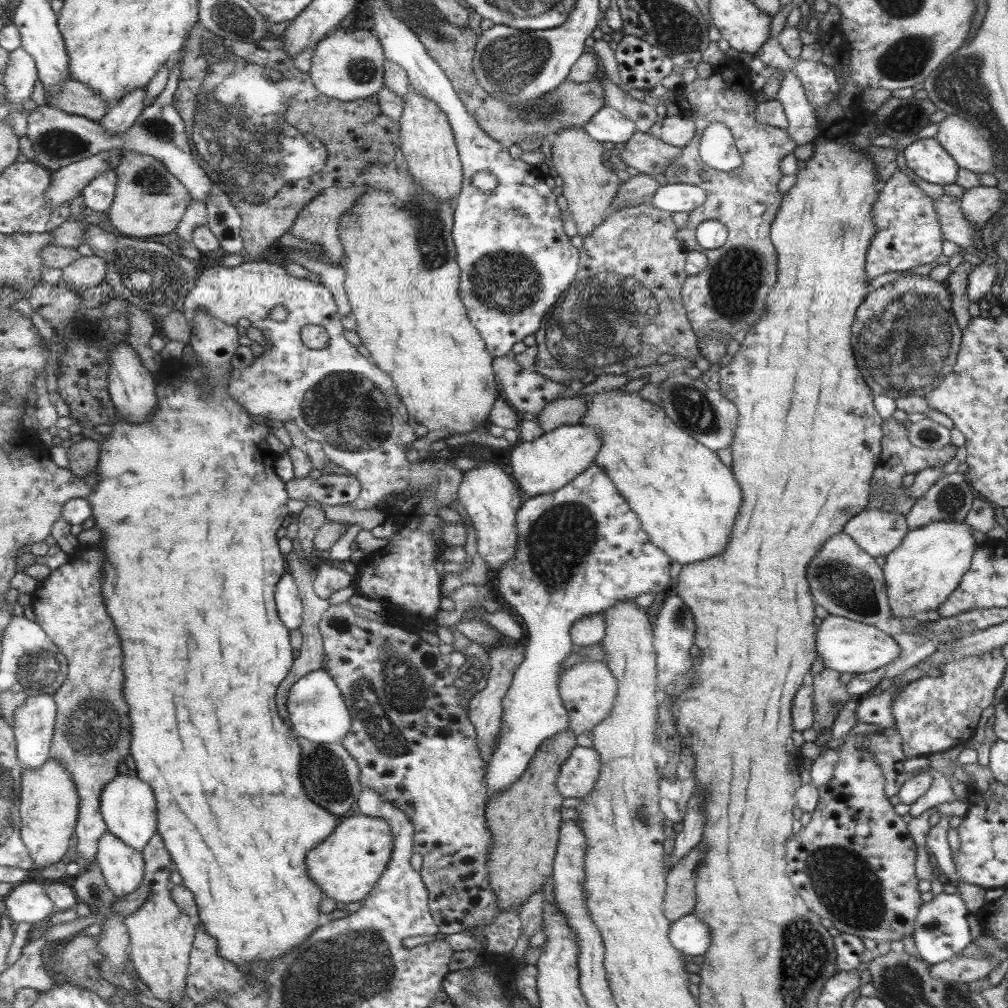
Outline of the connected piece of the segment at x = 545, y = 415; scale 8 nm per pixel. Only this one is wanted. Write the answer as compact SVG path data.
M568 394L552 400L542 408L536 422L545 433L564 424L577 424L585 414L586 398L588 395Z

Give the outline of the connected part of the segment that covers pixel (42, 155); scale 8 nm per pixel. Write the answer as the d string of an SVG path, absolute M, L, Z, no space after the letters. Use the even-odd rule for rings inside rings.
M181 48L181 52L177 53L175 62L168 72L163 90L153 99L151 104L143 107L136 121L127 131L112 133L101 122L89 120L86 116L67 114L67 112L47 103L38 106L33 111L27 111L29 121L27 136L33 142L33 150L36 153L35 162L54 172L100 152L109 150L120 150L122 154L129 151L139 152L161 161L168 171L188 189L193 200L204 202L209 195L210 188L212 188L212 182L194 159L191 144L184 131L184 122L179 118L179 113L171 104L172 94L175 92L180 75L180 60L184 53L184 48Z

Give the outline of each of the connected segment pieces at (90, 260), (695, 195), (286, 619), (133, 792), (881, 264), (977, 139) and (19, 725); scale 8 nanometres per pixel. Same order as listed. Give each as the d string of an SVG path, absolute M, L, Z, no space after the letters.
M99 256L81 257L77 263L62 270L61 284L71 289L91 288L105 282L107 262Z
M673 183L659 187L649 204L662 212L669 212L670 215L676 212L689 213L704 204L704 201L705 192L702 188Z
M289 573L282 575L276 584L275 603L276 612L285 628L298 630L302 621L302 606L293 577Z
M135 770L129 771L129 775L119 775L108 784L102 794L101 810L108 831L137 852L142 852L145 844L156 834L156 799L151 785L140 780Z
M895 171L880 185L872 214L876 235L869 244L865 264L868 280L887 272L904 272L939 258L943 234L940 230L939 217L936 210L933 210L933 202L919 186L915 185L912 177L903 171Z
M947 115L938 124L934 139L944 147L960 168L976 174L994 169L993 153L976 125L964 117Z
M53 695L29 697L15 712L18 756L25 768L41 768L52 758L58 705Z

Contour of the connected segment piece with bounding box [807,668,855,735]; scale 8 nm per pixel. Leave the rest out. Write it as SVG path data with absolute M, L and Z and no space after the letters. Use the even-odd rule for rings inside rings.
M824 668L814 677L807 678L815 693L812 695L815 709L815 722L812 724L812 729L817 735L822 730L831 729L843 706L855 698L847 693L845 684L839 681L839 676L837 672Z

